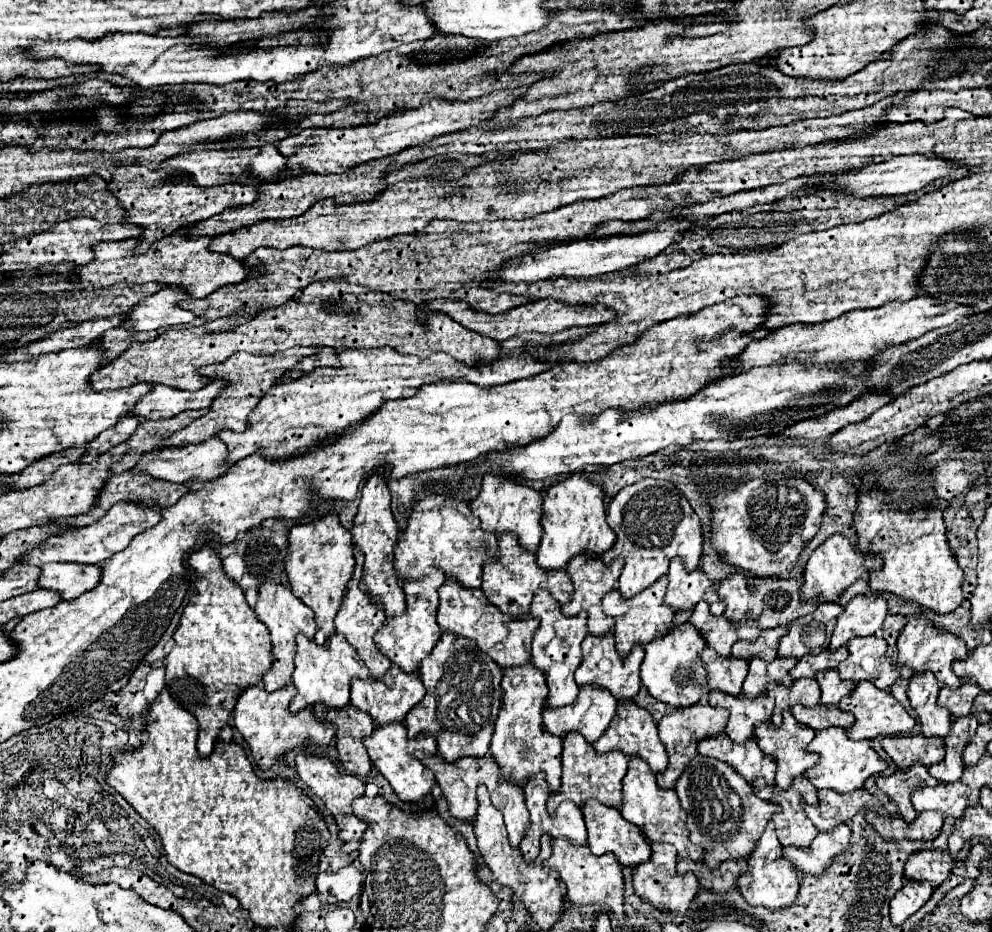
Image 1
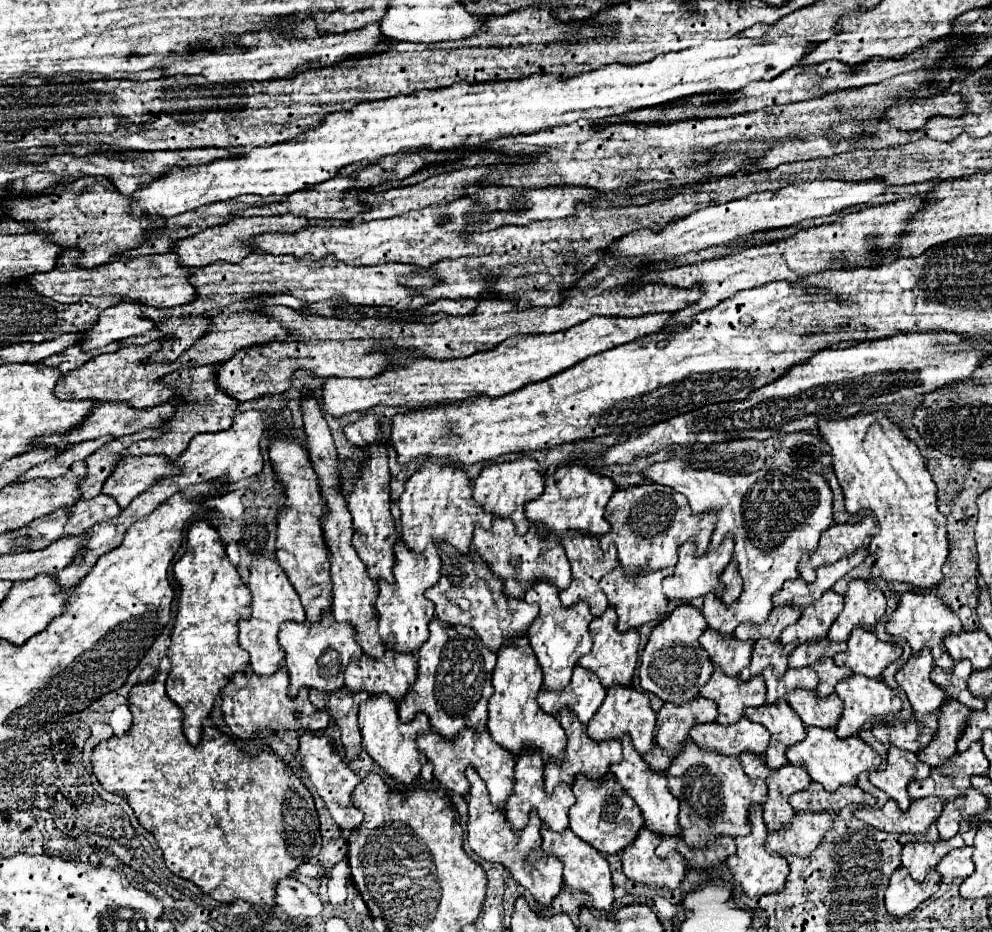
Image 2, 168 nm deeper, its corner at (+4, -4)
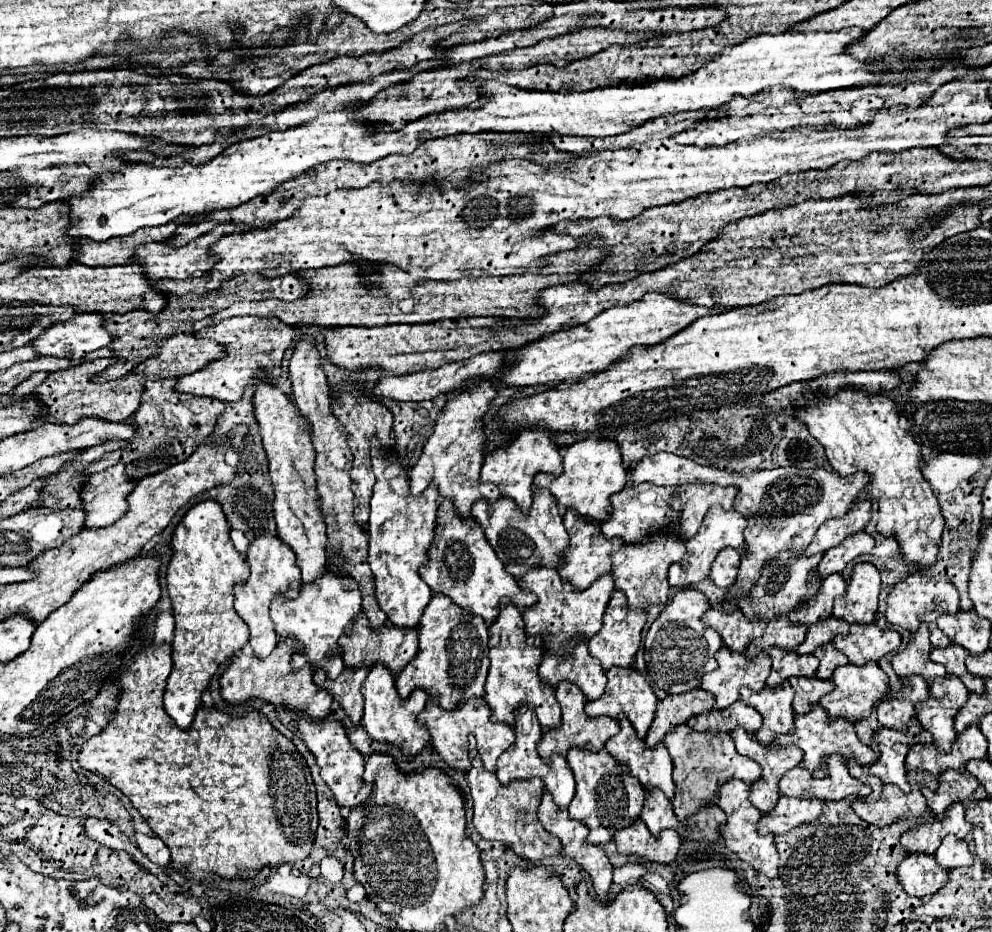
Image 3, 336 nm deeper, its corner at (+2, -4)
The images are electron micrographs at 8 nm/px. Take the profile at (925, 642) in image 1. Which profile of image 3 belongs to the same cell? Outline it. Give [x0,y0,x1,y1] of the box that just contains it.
[886,574,958,646]

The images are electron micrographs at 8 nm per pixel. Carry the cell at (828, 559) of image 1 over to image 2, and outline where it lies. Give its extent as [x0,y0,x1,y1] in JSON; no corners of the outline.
[800,516,874,584]

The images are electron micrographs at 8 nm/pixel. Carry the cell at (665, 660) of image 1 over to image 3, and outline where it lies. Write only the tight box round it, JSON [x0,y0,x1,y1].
[644,588,722,694]

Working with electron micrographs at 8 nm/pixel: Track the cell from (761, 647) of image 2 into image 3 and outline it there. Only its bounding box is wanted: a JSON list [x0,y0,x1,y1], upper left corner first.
[746,616,806,658]

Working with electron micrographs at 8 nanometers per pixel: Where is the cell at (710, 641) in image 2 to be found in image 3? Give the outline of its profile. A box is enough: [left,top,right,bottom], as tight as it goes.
[702,604,766,652]

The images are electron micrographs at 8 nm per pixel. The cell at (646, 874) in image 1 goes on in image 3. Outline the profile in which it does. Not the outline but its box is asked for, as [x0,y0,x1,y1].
[614,818,680,864]

